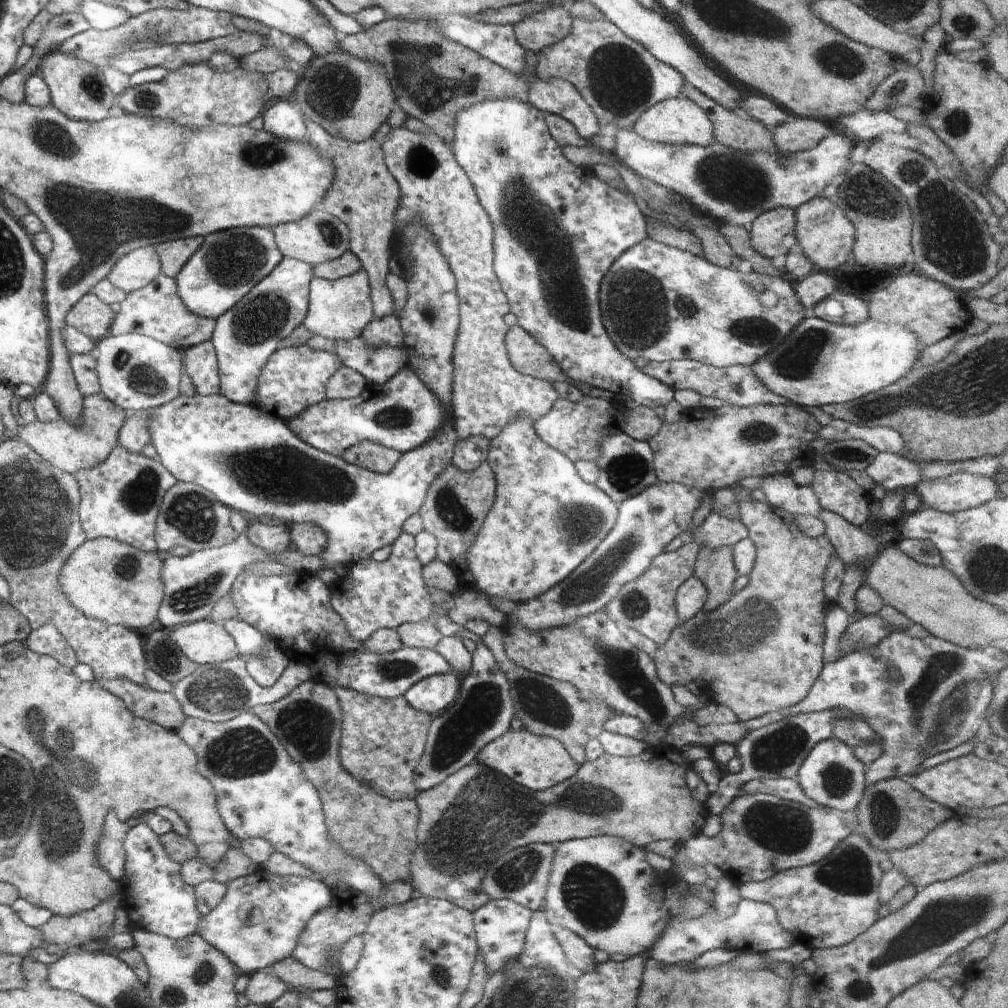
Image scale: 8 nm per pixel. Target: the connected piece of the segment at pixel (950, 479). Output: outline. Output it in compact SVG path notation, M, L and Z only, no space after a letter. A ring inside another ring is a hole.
M966 473L950 474L932 482L926 480L916 484L913 490L920 494L924 508L936 512L968 510L994 500L998 494L991 478Z

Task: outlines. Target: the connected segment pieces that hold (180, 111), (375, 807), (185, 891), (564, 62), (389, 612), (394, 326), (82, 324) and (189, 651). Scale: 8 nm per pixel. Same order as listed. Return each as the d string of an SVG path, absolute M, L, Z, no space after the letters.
M198 62L198 64L186 64L178 70L170 71L170 74L162 82L146 83L145 85L128 87L118 96L118 106L127 113L142 115L152 118L163 118L171 120L180 126L188 128L204 128L212 124L227 125L248 125L251 120L261 116L266 105L264 98L268 94L268 82L264 78L265 74L260 72L250 72L244 68L236 68L234 72L218 72L214 70L208 62Z
M314 679L302 682L290 694L269 705L249 710L282 742L290 758L302 766L322 801L326 836L350 858L362 860L387 885L398 880L412 884L410 860L416 846L416 828L420 810L411 798L390 800L374 792L368 784L358 782L342 766L339 758L342 712L336 692L329 684Z
M138 823L131 827L125 836L122 846L125 847L125 876L119 882L122 884L122 909L128 914L131 926L134 929L144 929L150 932L174 939L186 938L186 936L198 935L200 914L196 906L194 887L182 880L180 863L174 862L162 848L158 835L145 823Z
M571 20L568 36L538 53L538 78L544 82L562 78L575 86L598 118L599 126L612 134L612 140L618 130L632 131L632 124L646 109L662 100L680 96L678 90L682 88L684 78L678 71L660 62L615 24L608 20Z
M404 532L392 543L392 552L386 560L377 562L374 558L364 558L352 562L350 570L328 586L332 610L344 622L350 639L364 642L375 630L394 629L406 622L422 622L436 616L422 570L423 564L415 552L415 536Z
M392 314L384 318L374 318L361 332L360 337L366 344L372 346L388 344L388 346L402 347L402 342L404 342L398 319Z
M93 292L85 294L65 317L65 324L78 328L82 334L89 336L93 341L110 336L110 329L113 328L114 306L102 302Z
M206 619L171 628L168 638L196 665L232 660L241 656L236 650L234 638L224 630L223 625Z

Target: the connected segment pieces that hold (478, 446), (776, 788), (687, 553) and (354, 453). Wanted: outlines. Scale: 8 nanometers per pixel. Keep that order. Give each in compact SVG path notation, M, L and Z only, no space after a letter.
M470 436L466 440L458 439L454 447L451 464L458 470L472 472L479 464L487 460L490 439L485 436Z
M775 778L775 779L754 779L742 784L741 793L750 794L772 794L790 800L790 802L800 802L806 804L808 808L816 808L818 810L818 803L810 800L804 791L799 787L793 779Z
M687 543L673 552L664 551L652 560L650 568L638 580L622 585L618 594L606 604L604 612L608 618L621 628L634 628L648 636L658 646L664 644L675 626L681 621L676 610L676 593L678 587L693 576L695 562L701 545Z
M362 440L356 446L342 452L341 457L354 466L366 468L366 470L380 474L388 474L396 466L400 456L402 454L396 452L396 450L390 450L390 448L380 446L376 442Z

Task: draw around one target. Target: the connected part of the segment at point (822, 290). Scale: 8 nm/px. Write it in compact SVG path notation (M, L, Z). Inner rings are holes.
M814 269L806 278L799 279L792 287L800 304L806 308L806 314L810 316L814 306L836 290L836 280L828 274L822 274L822 271L817 274L817 269Z

